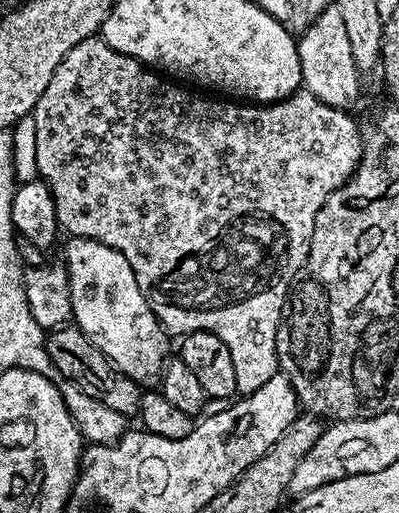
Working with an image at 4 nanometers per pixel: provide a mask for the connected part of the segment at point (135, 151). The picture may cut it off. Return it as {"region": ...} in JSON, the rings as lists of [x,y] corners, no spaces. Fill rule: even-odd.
{"region":[[[94,36],[75,44],[67,56],[55,68],[51,76],[51,84],[47,84],[47,92],[39,96],[39,104],[35,104],[32,116],[35,118],[35,157],[38,161],[38,172],[46,186],[49,187],[51,196],[55,200],[55,216],[57,225],[66,235],[75,238],[90,238],[99,244],[107,244],[107,248],[115,248],[131,264],[135,272],[135,280],[155,316],[173,336],[184,336],[195,332],[211,332],[231,348],[231,360],[235,360],[235,384],[237,394],[244,396],[253,394],[267,380],[277,378],[279,367],[277,364],[277,329],[281,323],[281,315],[284,314],[290,289],[295,279],[305,267],[305,261],[311,248],[311,236],[315,232],[315,216],[319,216],[319,208],[339,187],[345,185],[361,162],[362,131],[357,131],[353,123],[352,113],[344,110],[336,110],[331,104],[323,104],[310,90],[298,89],[297,93],[290,94],[282,102],[270,102],[268,104],[242,104],[237,100],[229,102],[216,102],[213,98],[192,98],[186,87],[172,86],[160,73],[146,67],[143,62],[136,62],[131,56],[121,52],[115,52],[100,36]],[[223,256],[227,256],[227,266],[231,266],[231,274],[221,274]],[[183,288],[191,288],[189,296],[195,298],[197,290],[197,306],[211,306],[211,300],[217,298],[233,298],[235,294],[235,306],[219,312],[195,312],[195,308],[185,312],[185,306],[181,310],[177,308],[163,308],[165,304],[173,304],[173,300],[181,294]]]}

